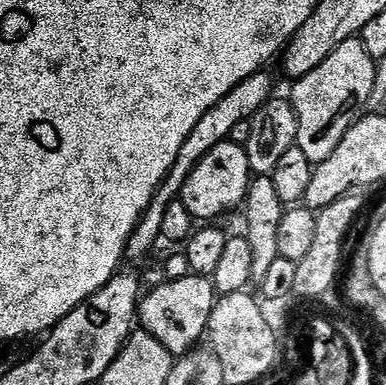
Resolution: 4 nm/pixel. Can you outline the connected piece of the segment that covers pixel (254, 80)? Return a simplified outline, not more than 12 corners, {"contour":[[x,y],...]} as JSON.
{"contour":[[246,77],[201,117],[128,238],[128,260],[160,242],[162,216],[201,158],[274,91]]}

